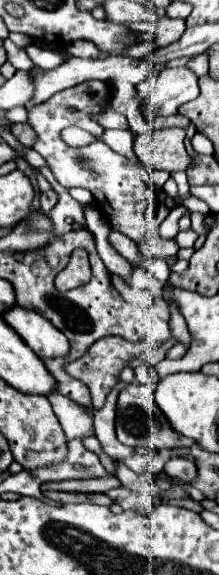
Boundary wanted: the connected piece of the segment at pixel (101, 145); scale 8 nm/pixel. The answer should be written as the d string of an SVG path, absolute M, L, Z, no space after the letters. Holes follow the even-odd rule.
M91 80L91 82L83 82L77 84L75 88L57 92L55 96L51 96L45 104L33 106L29 108L29 124L33 126L33 130L37 132L37 144L33 146L49 164L55 180L65 186L65 188L87 188L93 196L95 196L95 204L97 210L103 212L103 216L107 216L107 222L111 224L111 228L115 232L125 234L127 238L131 238L133 242L141 242L143 234L145 234L145 210L155 204L155 194L151 190L149 184L149 174L141 168L135 168L133 162L121 154L117 154L115 150L111 150L103 140L103 130L93 118L91 114L101 112L101 106L109 100L109 86L105 82L99 80ZM75 106L79 110L69 112L67 108ZM69 126L77 126L83 128L87 132L91 132L95 136L93 144L81 146L81 148L71 148L63 142L61 138L61 130L69 128ZM85 158L87 166L79 164L77 160Z

